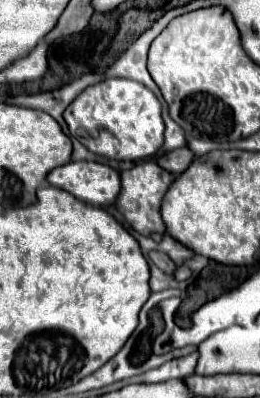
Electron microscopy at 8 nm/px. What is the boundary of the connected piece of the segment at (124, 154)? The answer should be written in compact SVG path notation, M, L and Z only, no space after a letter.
M109 78L83 90L63 112L69 134L87 150L113 160L141 160L163 146L165 124L155 94L135 80Z

